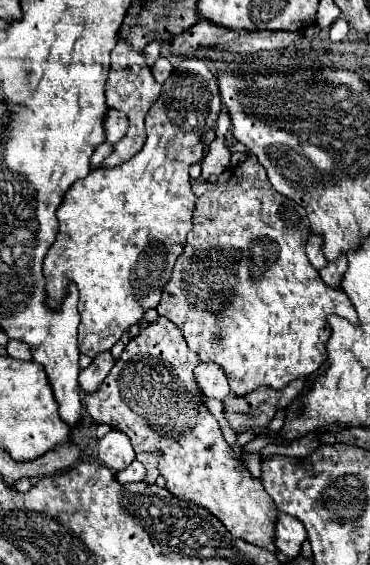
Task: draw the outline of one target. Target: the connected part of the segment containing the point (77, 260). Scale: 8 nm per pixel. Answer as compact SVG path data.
M184 58L184 66L186 70L174 70L170 74L170 78L162 84L162 92L160 92L160 98L152 104L152 108L148 110L146 114L146 142L142 146L142 150L122 162L120 166L114 166L114 168L98 168L98 170L92 170L86 178L82 180L76 180L70 190L66 192L56 216L58 216L58 222L60 222L60 230L56 234L56 240L54 244L48 250L46 258L44 258L44 274L46 274L46 292L48 292L48 304L50 306L58 306L60 298L64 298L66 294L66 286L68 282L76 282L78 286L78 292L80 292L80 302L78 302L78 310L80 310L80 326L78 326L78 344L80 344L80 354L86 354L90 358L94 358L98 352L104 352L104 350L110 350L114 346L116 340L120 340L120 336L124 334L124 330L132 324L136 324L142 314L148 310L148 308L156 308L158 302L160 302L160 292L162 288L166 286L166 282L170 280L170 272L174 268L174 262L178 258L178 254L184 250L184 244L186 244L186 234L192 230L192 212L194 212L194 206L196 206L196 194L192 192L192 182L190 182L190 174L188 174L188 168L192 164L200 164L202 158L204 158L204 142L202 142L202 134L208 130L208 128L216 128L216 118L218 118L218 112L222 108L222 102L220 102L220 92L218 92L218 82L216 82L216 76L210 72L210 68L206 66L204 60L200 58Z

